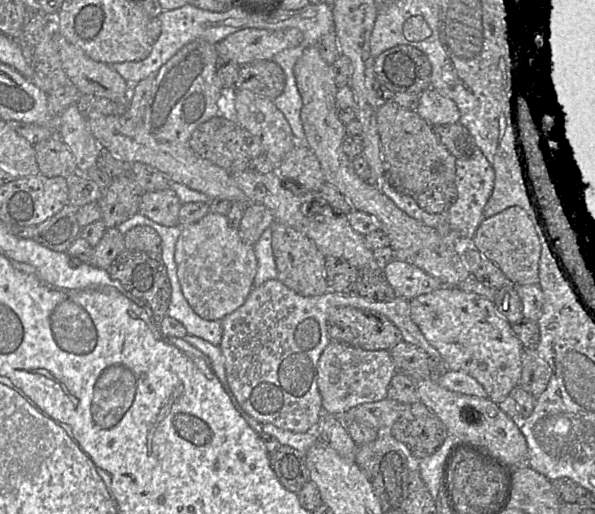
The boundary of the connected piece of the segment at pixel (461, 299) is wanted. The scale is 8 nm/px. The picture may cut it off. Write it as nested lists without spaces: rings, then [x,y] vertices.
[[[442,286],[431,293],[409,300],[409,305],[412,321],[426,340],[439,352],[447,369],[463,371],[476,379],[485,389],[487,397],[494,403],[501,403],[514,387],[520,385],[524,347],[513,333],[512,325],[499,314],[492,300],[461,291],[456,287]]]

